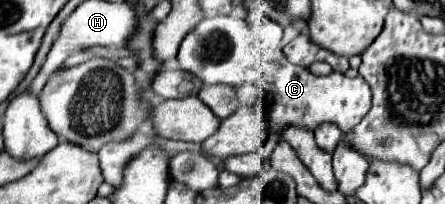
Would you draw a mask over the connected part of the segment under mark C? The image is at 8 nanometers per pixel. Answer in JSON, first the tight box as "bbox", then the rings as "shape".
{"bbox":[178,16,370,140],"shape":[[[212,16],[204,18],[180,44],[178,52],[178,68],[198,76],[204,84],[228,84],[236,86],[238,78],[246,78],[262,90],[264,102],[262,112],[268,118],[268,132],[282,140],[282,132],[286,128],[302,128],[314,132],[320,124],[336,124],[344,134],[358,124],[366,112],[370,110],[370,88],[368,84],[356,76],[348,78],[340,72],[330,72],[328,76],[314,76],[310,70],[290,64],[282,52],[282,28],[274,22],[268,22],[262,30],[252,30],[244,20],[232,16]]]}

